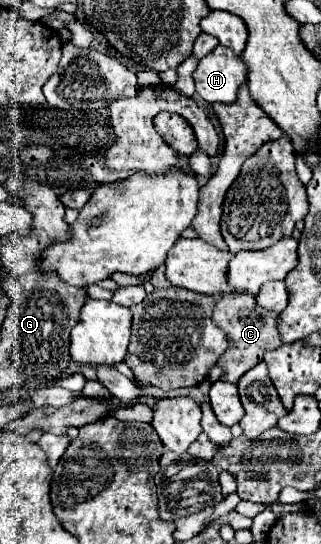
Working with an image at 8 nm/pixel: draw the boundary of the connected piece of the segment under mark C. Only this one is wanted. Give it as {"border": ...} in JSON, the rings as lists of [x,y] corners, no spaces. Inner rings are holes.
{"border":[[[230,294],[220,296],[212,316],[214,316],[216,324],[222,326],[222,330],[228,336],[228,342],[230,342],[228,350],[218,360],[218,366],[222,368],[220,380],[238,382],[246,370],[250,370],[262,362],[264,352],[276,350],[278,346],[282,346],[280,332],[278,332],[278,316],[280,314],[274,310],[260,308],[256,304],[254,296],[230,296]]]}

